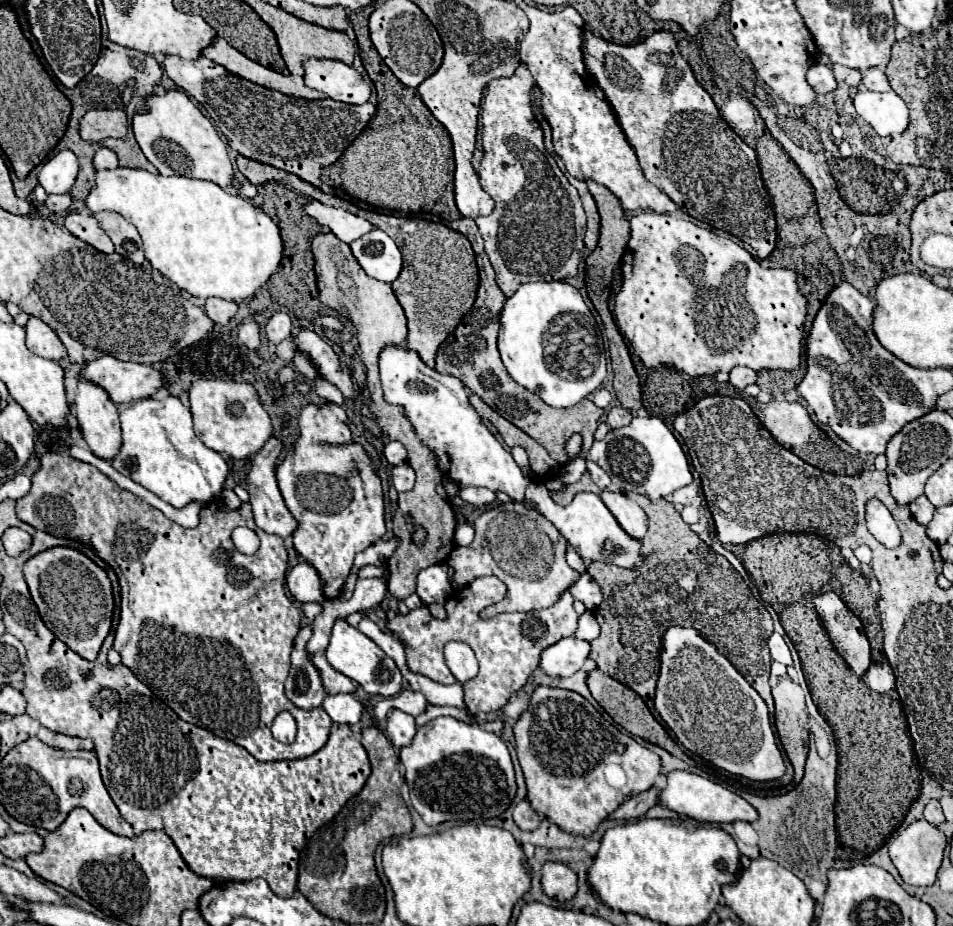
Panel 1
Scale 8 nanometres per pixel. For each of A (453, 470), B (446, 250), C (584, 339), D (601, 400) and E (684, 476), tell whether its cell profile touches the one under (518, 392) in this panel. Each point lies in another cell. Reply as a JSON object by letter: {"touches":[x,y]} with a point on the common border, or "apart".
{"A":{"touches":[453,376]},"B":{"touches":[475,297]},"C":{"touches":[524,386]},"D":{"touches":[594,404]},"E":{"touches":[588,448]}}

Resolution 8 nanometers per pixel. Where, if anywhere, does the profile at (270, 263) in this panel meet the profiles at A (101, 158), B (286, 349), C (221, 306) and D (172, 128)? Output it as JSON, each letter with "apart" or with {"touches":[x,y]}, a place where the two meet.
{"A":{"touches":[107,169]},"B":"apart","C":{"touches":[223,298]},"D":{"touches":[195,178]}}

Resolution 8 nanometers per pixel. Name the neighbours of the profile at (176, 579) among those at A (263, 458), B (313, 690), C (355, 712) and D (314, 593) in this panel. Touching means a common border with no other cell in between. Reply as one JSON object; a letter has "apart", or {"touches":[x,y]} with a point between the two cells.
{"A":{"touches":[259,527]},"B":{"touches":[287,677]},"C":{"touches":[327,714]},"D":{"touches":[285,579]}}

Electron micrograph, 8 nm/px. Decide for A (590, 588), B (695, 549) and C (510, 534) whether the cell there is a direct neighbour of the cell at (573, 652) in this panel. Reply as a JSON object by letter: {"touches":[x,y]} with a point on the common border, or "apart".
{"A":"apart","B":{"touches":[590,649]},"C":"apart"}

